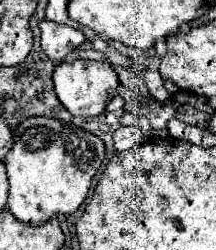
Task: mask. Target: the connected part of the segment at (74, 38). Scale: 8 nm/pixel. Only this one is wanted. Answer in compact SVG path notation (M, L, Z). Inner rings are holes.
M48 19L40 21L42 31L42 51L48 55L50 61L62 61L70 51L78 49L86 37L80 29L74 27L52 27L56 23L50 23Z

